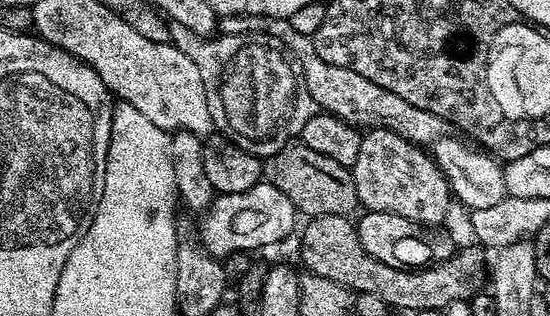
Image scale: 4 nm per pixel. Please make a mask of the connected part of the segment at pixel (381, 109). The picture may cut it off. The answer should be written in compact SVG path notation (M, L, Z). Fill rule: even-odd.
M225 16L218 21L217 28L225 36L258 34L263 38L276 36L276 38L271 38L276 41L284 40L291 47L290 55L297 61L302 87L311 96L312 105L316 109L331 113L332 116L340 116L348 124L356 126L367 124L368 129L388 128L416 146L430 146L436 140L440 140L442 136L452 135L453 125L445 118L441 118L437 114L429 114L429 110L421 110L417 106L405 102L405 98L397 98L397 94L377 86L377 82L369 82L369 78L361 78L361 74L357 74L345 66L333 66L333 62L325 62L325 58L321 58L321 54L317 54L314 39L293 30L293 26L290 25L287 18Z

